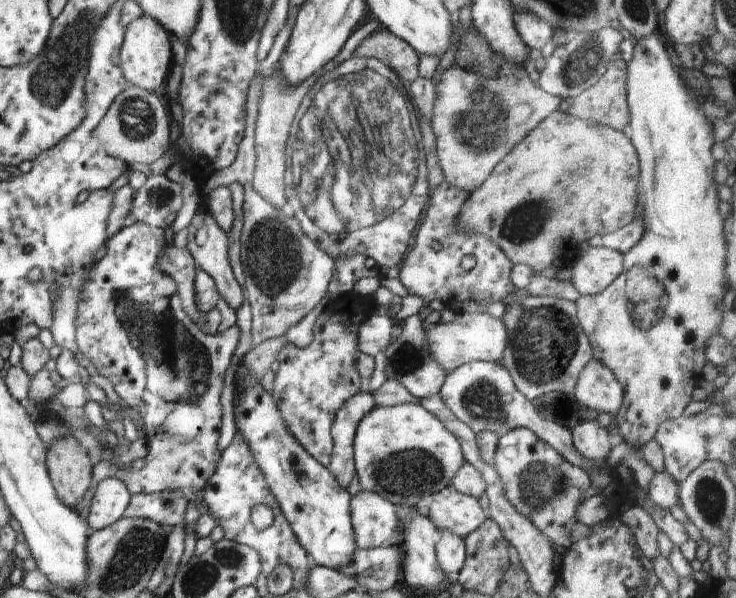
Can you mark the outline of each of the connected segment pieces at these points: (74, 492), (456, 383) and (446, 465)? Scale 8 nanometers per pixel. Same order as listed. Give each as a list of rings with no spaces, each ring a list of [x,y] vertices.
[[[72,435],[60,436],[47,447],[46,466],[56,496],[68,508],[76,508],[92,482],[93,464]]]
[[[470,361],[446,374],[446,380],[438,393],[450,412],[472,428],[478,434],[483,430],[505,435],[518,427],[528,428],[545,444],[554,448],[570,464],[582,468],[584,472],[594,472],[597,466],[606,466],[603,462],[584,458],[574,448],[571,430],[540,415],[532,405],[531,399],[526,398],[515,386],[510,373],[504,366],[496,362]]]
[[[397,404],[396,406],[375,406],[358,423],[353,457],[361,490],[375,492],[397,506],[418,506],[433,493],[451,486],[452,477],[464,464],[460,441],[446,430],[446,427],[425,408],[418,404]]]

